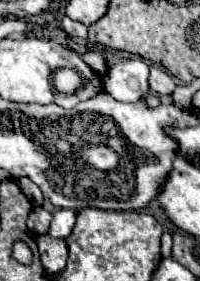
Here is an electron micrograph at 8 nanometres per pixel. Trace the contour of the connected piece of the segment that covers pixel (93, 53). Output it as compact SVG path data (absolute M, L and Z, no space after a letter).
M88 50L86 54L82 54L82 58L84 58L84 62L92 68L94 74L98 74L100 78L106 76L108 64L106 64L106 58L104 58L102 52L98 52L98 50Z

